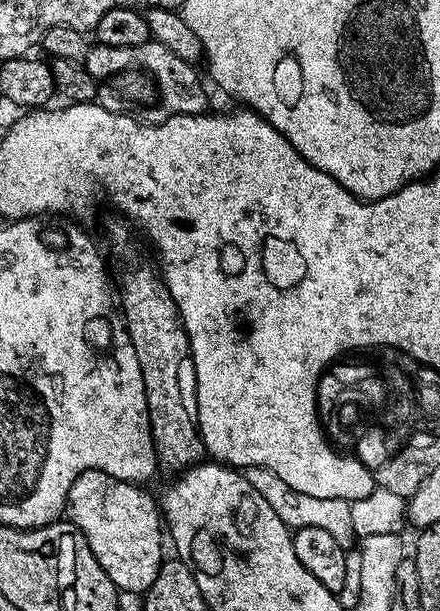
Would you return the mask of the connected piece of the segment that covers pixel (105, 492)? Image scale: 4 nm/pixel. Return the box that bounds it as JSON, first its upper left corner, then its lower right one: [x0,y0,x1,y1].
[66,468,164,594]

